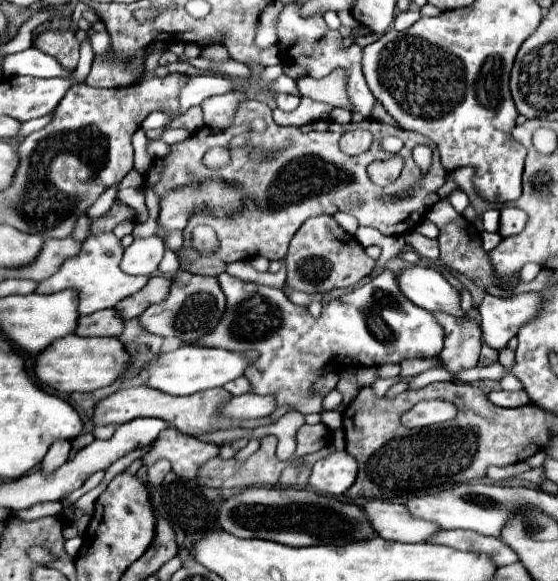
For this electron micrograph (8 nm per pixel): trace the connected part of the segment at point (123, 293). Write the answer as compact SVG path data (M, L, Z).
M100 232L100 234L92 234L84 244L82 250L76 258L64 262L62 270L48 278L42 280L38 284L40 294L52 294L52 292L60 292L66 288L74 288L80 290L80 316L92 314L96 310L104 310L104 308L114 308L120 300L128 298L130 294L142 290L146 286L146 282L150 280L150 276L130 276L124 274L120 270L120 260L122 260L122 244L120 240L114 236L114 232Z

